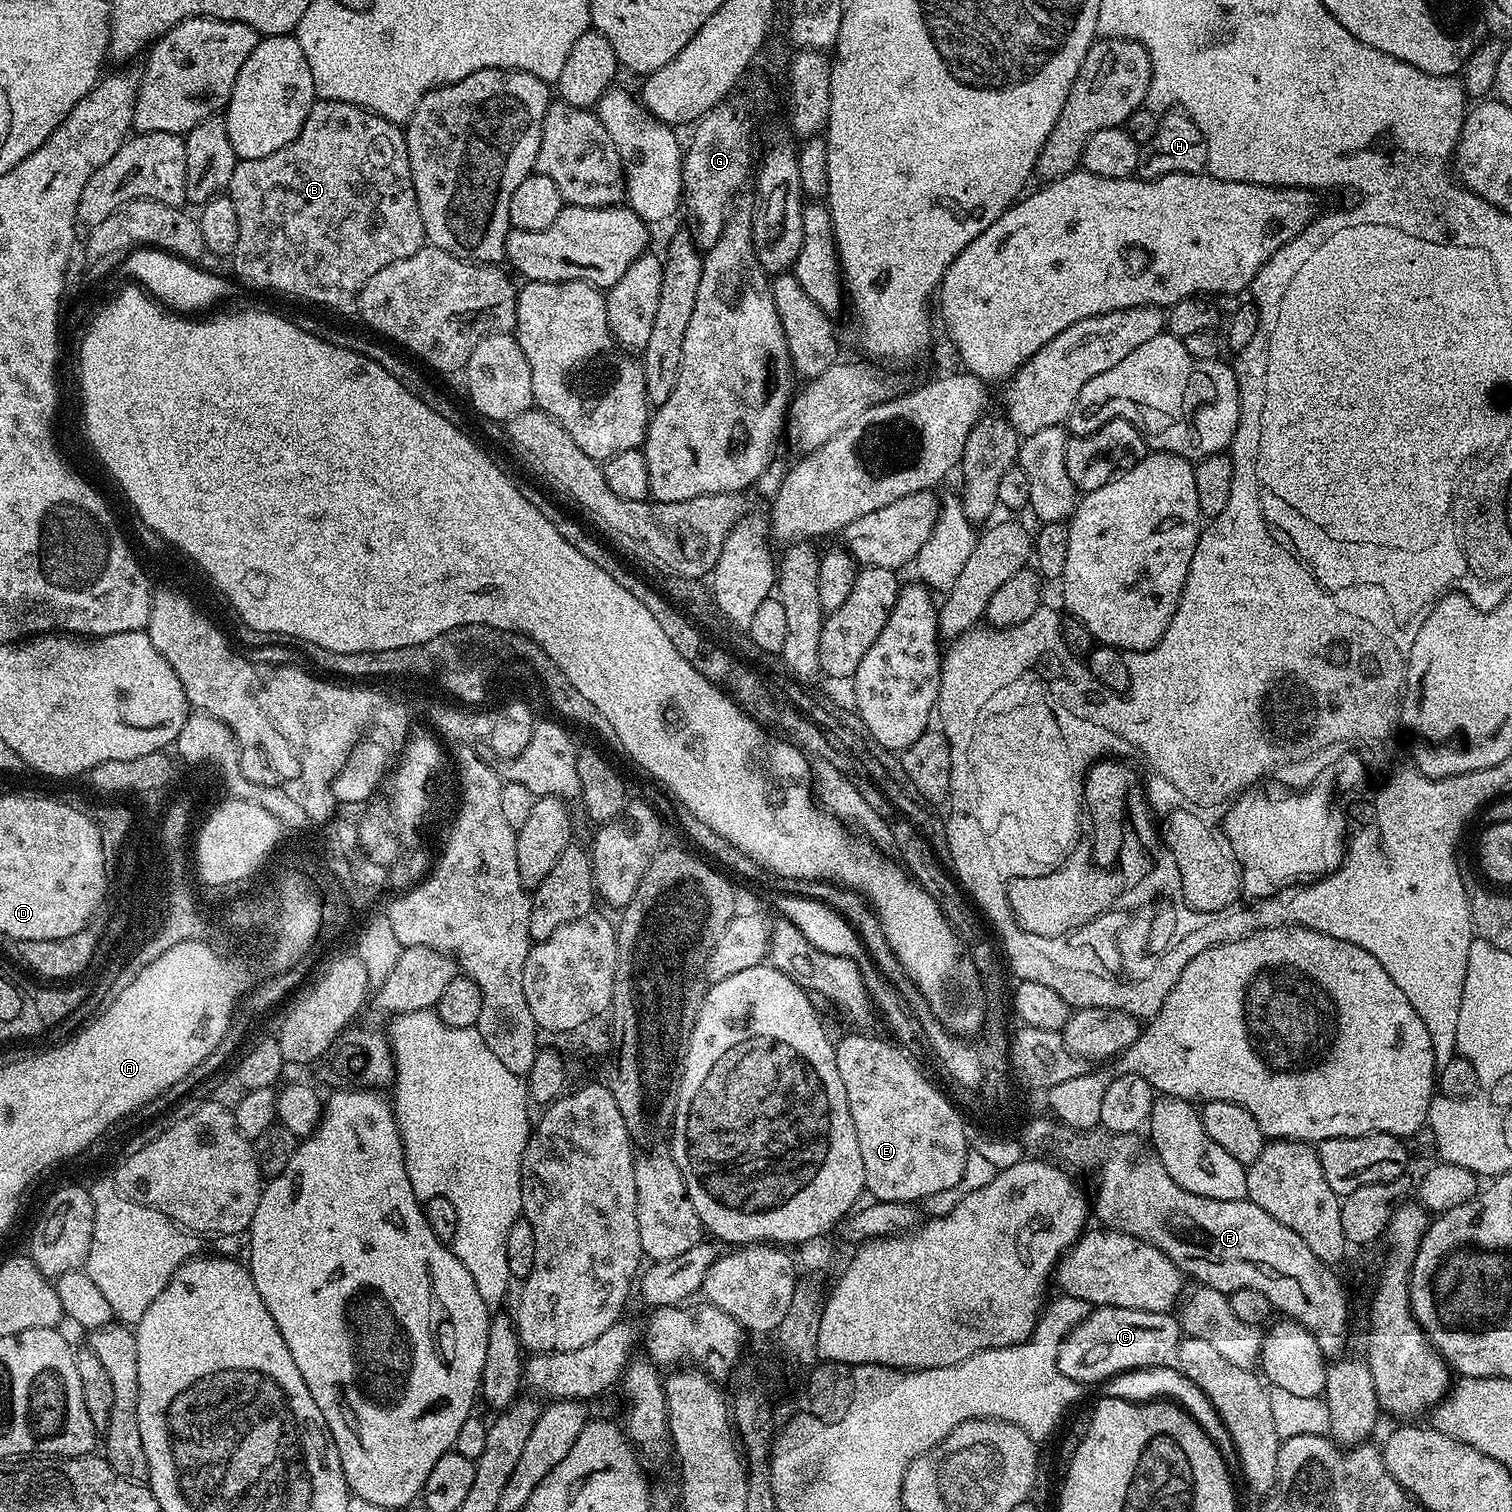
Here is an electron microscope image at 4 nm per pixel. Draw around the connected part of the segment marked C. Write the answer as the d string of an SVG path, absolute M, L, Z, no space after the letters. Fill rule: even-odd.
M1096 1306L1068 1333L1060 1344L1058 1370L1075 1384L1099 1385L1122 1372L1137 1368L1163 1368L1171 1365L1182 1339L1179 1319L1167 1311L1147 1312L1133 1308Z

